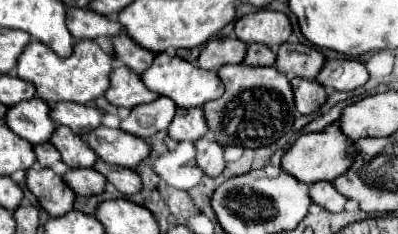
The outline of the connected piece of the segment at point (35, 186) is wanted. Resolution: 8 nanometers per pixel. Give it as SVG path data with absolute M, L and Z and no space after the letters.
M29 168L25 184L37 198L39 206L51 218L63 216L73 210L75 194L71 194L71 188L67 188L67 184L63 184L63 178L57 176L51 168L41 168L37 172Z

